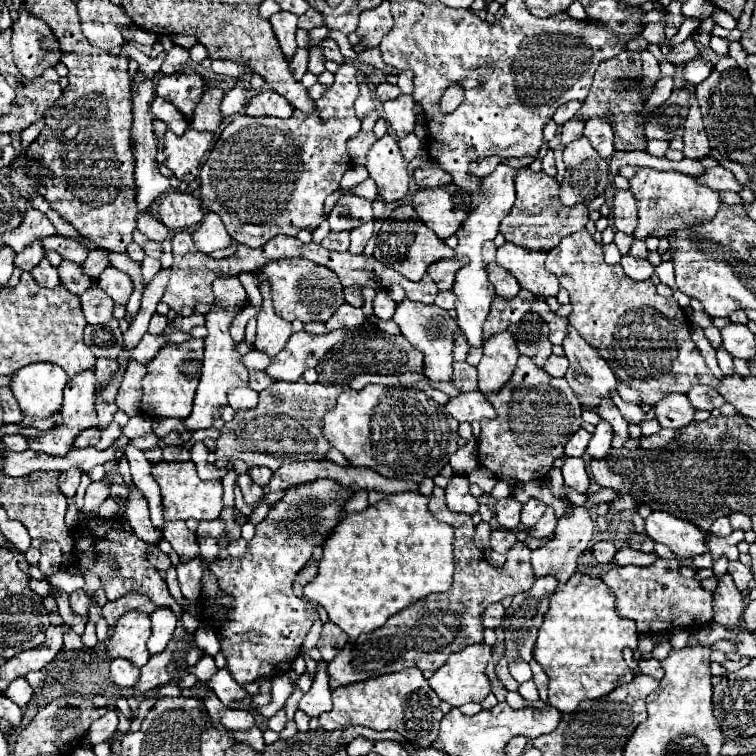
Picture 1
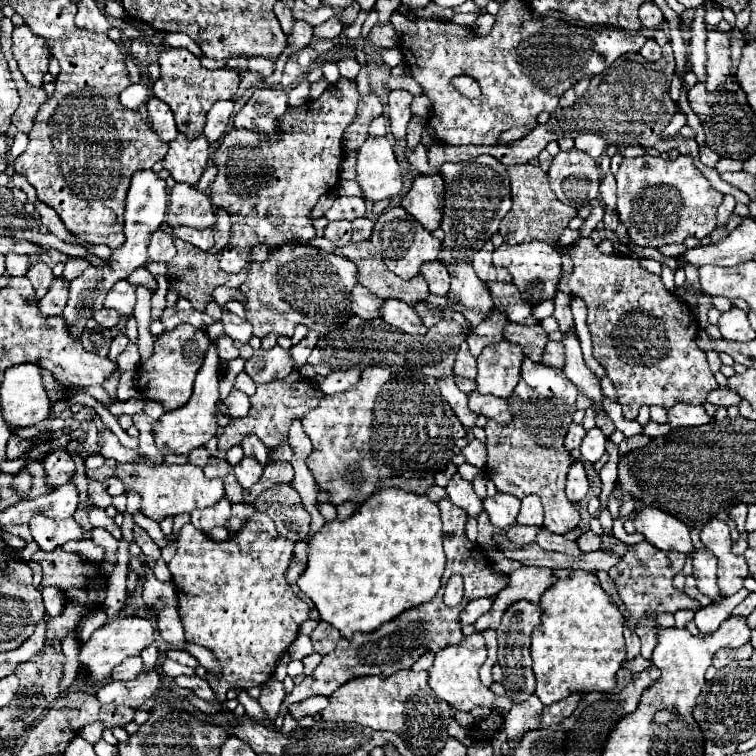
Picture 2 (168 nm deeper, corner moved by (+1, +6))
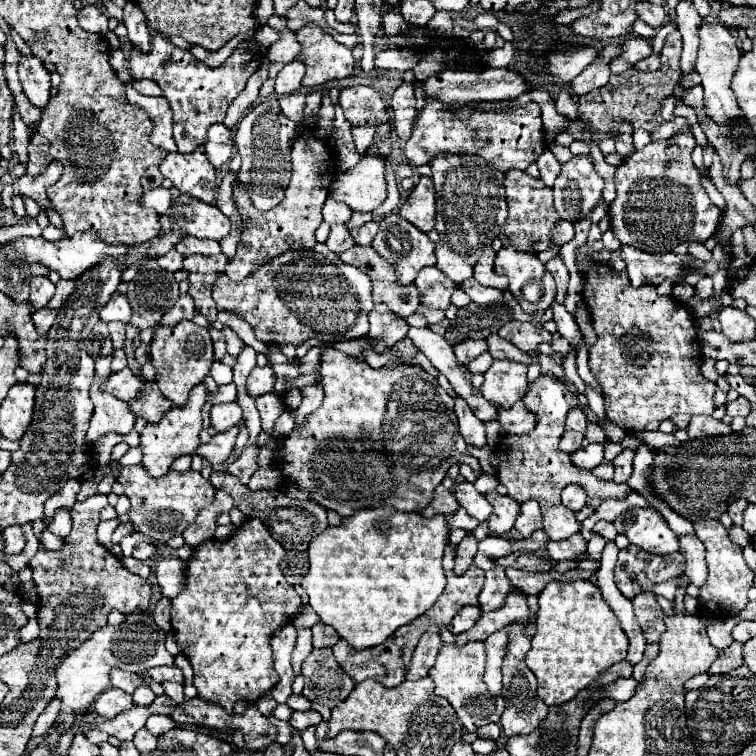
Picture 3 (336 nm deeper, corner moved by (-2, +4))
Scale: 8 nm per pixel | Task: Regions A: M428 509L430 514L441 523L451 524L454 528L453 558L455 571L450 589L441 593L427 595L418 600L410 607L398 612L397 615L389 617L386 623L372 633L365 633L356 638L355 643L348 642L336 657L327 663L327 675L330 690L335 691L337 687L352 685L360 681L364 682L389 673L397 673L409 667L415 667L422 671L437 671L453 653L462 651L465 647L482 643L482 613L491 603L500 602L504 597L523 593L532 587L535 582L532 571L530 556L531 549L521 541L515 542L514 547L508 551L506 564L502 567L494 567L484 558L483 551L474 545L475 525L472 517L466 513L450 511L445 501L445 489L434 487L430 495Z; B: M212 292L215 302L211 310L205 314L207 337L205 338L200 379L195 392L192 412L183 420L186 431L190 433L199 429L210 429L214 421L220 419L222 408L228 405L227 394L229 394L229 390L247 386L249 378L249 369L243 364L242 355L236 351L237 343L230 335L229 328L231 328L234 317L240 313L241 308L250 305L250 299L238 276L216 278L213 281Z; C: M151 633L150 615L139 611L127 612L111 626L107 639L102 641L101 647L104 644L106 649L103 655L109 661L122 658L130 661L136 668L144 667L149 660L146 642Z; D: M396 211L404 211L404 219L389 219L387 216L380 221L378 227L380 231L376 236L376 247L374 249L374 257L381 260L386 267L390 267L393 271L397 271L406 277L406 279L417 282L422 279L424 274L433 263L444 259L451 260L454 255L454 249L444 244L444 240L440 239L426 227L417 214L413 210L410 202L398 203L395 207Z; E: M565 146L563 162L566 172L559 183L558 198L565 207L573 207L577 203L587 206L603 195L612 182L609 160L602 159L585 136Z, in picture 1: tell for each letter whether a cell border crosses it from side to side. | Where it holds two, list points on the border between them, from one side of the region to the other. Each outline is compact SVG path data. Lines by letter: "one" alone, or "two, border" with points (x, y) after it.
A: one
B: two, border (214, 302), (220, 303), (224, 307), (240, 308)
C: one
D: one
E: one

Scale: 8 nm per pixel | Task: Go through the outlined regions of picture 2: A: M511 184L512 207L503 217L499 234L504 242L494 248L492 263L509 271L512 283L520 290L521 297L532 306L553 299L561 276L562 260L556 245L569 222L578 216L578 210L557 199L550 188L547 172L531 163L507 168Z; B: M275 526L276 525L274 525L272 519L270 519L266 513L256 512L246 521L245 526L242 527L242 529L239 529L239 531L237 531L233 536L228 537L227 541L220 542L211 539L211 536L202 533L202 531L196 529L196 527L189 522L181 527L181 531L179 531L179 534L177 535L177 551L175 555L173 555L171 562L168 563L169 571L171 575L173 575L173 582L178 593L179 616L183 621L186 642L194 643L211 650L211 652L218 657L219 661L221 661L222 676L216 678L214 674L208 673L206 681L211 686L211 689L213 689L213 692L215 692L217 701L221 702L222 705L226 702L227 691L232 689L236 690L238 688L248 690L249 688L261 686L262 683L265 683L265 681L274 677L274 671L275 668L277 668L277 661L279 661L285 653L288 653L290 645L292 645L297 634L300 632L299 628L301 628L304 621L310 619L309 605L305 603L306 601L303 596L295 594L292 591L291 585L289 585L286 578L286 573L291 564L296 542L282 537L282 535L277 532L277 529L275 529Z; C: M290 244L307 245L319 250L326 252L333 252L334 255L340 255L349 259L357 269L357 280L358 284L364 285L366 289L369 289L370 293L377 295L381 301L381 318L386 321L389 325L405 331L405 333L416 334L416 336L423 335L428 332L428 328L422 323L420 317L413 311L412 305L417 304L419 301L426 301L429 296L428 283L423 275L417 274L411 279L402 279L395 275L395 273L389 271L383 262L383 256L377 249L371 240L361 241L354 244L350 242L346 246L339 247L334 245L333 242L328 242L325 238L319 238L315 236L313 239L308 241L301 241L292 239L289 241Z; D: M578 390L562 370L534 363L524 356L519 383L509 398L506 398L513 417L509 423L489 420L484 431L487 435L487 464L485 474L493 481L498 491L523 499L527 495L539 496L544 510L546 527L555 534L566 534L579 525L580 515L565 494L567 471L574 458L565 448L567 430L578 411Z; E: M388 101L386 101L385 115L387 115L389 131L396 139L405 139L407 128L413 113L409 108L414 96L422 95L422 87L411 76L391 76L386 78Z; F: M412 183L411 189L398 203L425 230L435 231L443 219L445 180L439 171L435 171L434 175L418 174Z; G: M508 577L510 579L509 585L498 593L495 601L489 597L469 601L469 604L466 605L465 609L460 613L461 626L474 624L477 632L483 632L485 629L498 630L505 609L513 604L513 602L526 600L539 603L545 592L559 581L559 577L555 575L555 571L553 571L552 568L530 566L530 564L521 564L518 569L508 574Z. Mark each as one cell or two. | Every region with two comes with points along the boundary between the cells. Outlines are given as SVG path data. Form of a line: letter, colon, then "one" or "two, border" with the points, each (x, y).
A: two, border (504, 242), (518, 244), (531, 240), (543, 240), (555, 246)
B: one
C: two, border (382, 300), (387, 297), (395, 297), (406, 301), (411, 306)
D: one
E: two, border (388, 91), (390, 89), (404, 89), (414, 95)
F: one
G: two, border (493, 600), (491, 607), (474, 624)

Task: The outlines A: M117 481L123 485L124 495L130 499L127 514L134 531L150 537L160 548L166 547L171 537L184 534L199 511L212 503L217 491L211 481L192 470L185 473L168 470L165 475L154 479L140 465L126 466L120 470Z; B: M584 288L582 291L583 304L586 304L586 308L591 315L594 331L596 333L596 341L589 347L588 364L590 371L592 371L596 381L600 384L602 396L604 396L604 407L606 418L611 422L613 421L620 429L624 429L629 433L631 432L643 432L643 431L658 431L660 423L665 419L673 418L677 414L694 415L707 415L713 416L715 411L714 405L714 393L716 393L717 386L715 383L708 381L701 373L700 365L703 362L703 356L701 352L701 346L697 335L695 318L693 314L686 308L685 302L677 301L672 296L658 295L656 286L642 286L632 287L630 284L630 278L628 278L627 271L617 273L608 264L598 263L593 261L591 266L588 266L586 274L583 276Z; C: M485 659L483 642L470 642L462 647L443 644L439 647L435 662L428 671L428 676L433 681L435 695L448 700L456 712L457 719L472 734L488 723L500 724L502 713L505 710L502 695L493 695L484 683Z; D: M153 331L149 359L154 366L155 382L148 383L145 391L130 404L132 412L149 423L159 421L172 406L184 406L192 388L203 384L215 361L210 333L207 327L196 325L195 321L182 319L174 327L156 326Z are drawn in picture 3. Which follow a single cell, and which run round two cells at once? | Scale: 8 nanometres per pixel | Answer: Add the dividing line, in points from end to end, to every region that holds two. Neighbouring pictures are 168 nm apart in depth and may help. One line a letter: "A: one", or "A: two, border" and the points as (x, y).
A: one
B: one
C: one
D: two, border (156, 382), (159, 390), (174, 405)

